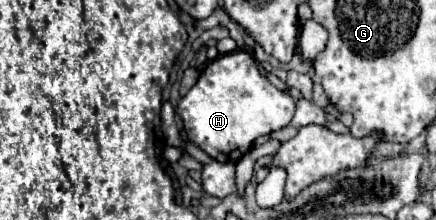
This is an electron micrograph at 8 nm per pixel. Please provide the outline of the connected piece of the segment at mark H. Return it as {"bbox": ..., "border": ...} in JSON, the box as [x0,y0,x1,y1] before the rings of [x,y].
{"bbox":[176,50,294,162],"border":[[[234,50],[212,60],[176,108],[188,138],[218,162],[238,162],[256,138],[288,126],[294,116],[292,110],[292,96],[272,86],[260,74],[256,60],[244,50]]]}

